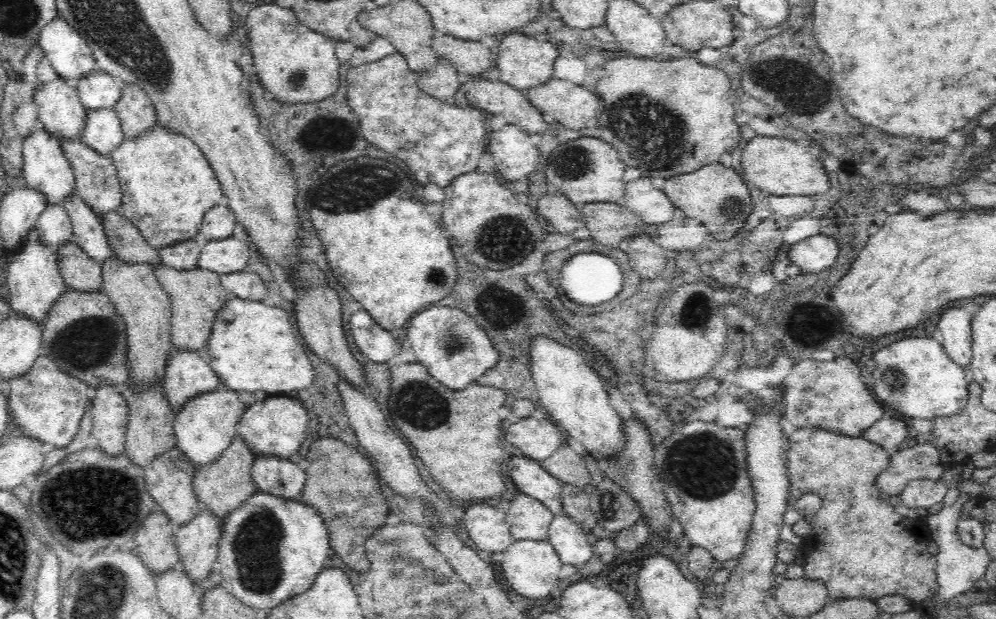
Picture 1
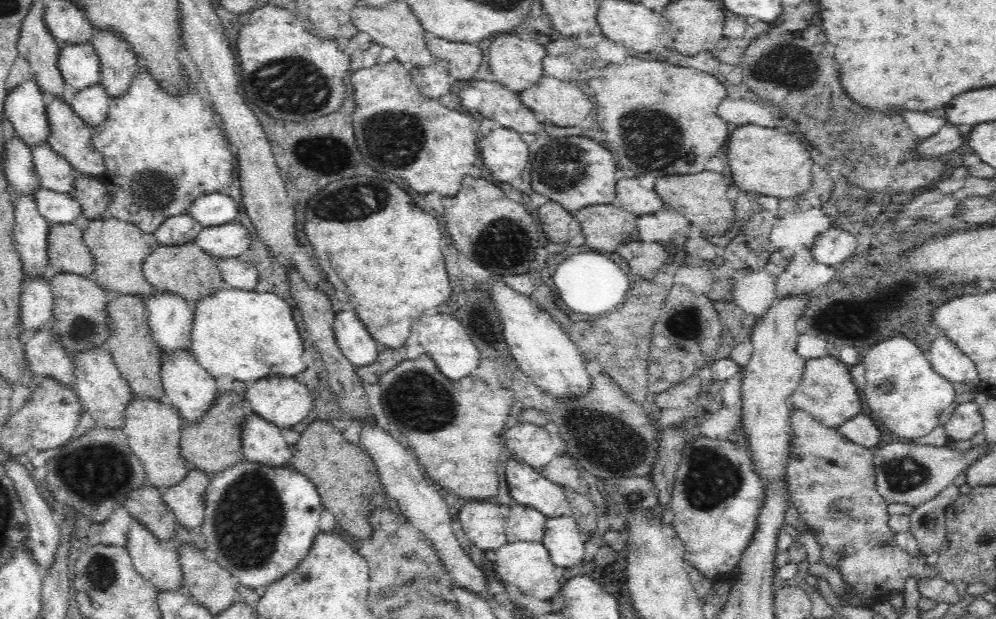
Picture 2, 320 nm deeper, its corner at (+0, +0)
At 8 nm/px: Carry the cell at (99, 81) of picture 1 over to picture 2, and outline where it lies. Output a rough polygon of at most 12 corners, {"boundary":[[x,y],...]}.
{"boundary":[[89,43],[60,44],[58,66],[77,91],[100,82]]}

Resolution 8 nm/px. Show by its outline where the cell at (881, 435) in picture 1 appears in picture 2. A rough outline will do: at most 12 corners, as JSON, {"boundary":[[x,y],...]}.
{"boundary":[[862,412],[835,429],[851,442],[877,448],[880,427]]}

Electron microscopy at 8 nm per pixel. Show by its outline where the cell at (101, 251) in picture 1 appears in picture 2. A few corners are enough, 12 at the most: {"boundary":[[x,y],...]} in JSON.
{"boundary":[[48,142],[32,151],[40,186],[72,194],[75,168]]}

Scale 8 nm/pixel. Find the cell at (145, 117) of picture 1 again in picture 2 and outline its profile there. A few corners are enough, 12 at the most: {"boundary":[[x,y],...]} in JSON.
{"boundary":[[95,30],[100,83],[111,98],[127,93],[138,70],[120,32]]}

